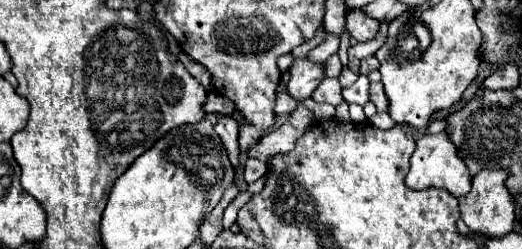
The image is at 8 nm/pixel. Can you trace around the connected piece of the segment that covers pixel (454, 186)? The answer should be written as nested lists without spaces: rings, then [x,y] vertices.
[[[442,131],[438,135],[426,133],[416,141],[416,151],[410,157],[410,171],[406,175],[406,185],[410,189],[442,187],[442,189],[448,189],[452,195],[460,197],[472,189],[470,183],[472,183],[472,175],[470,175],[466,163],[460,159],[460,151],[456,151],[456,145],[448,139],[446,131]]]

